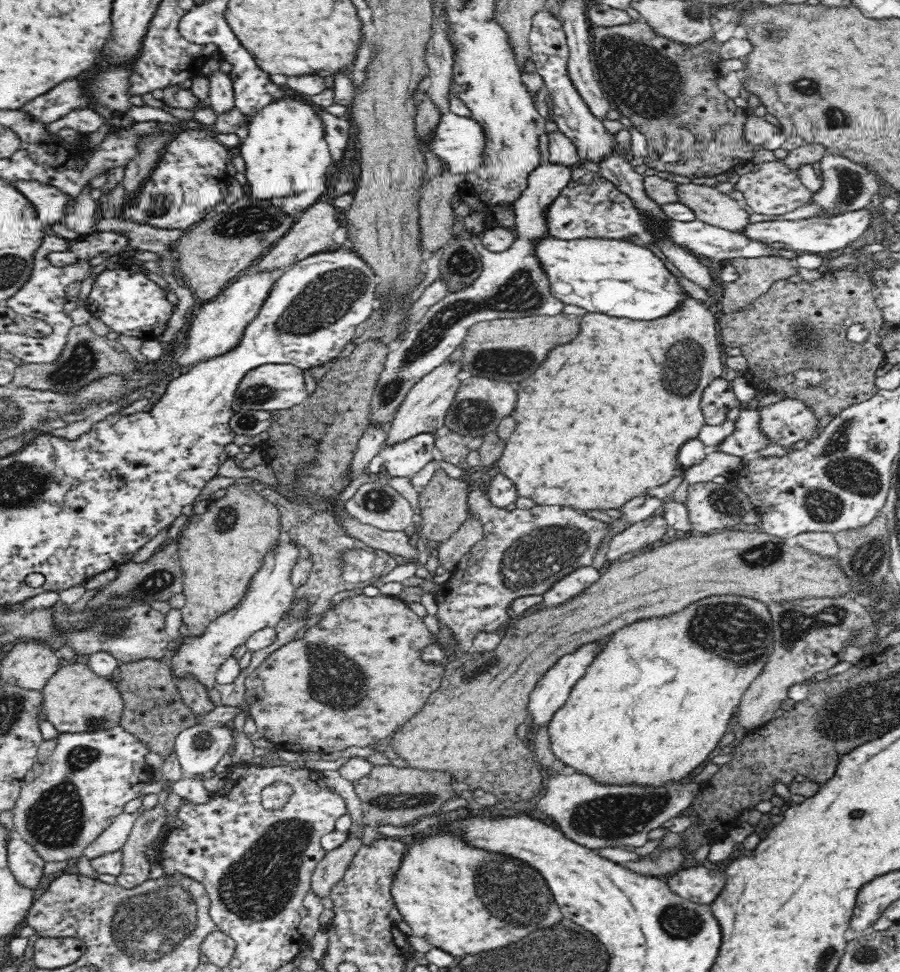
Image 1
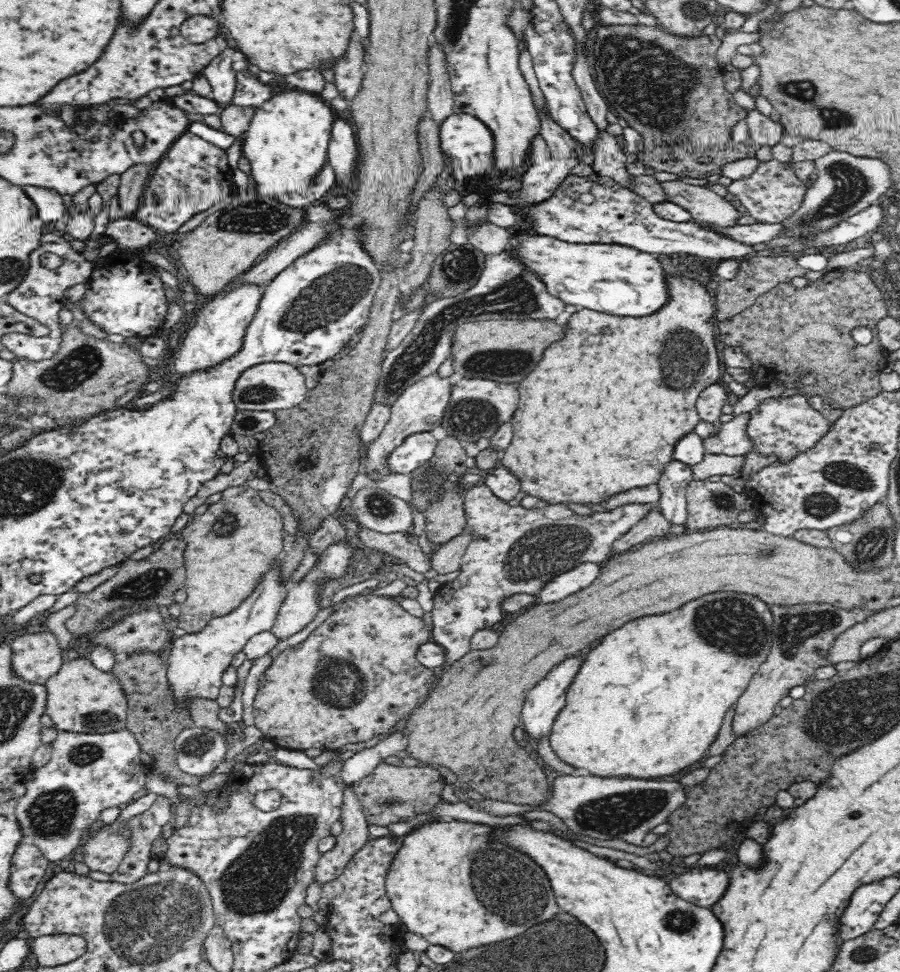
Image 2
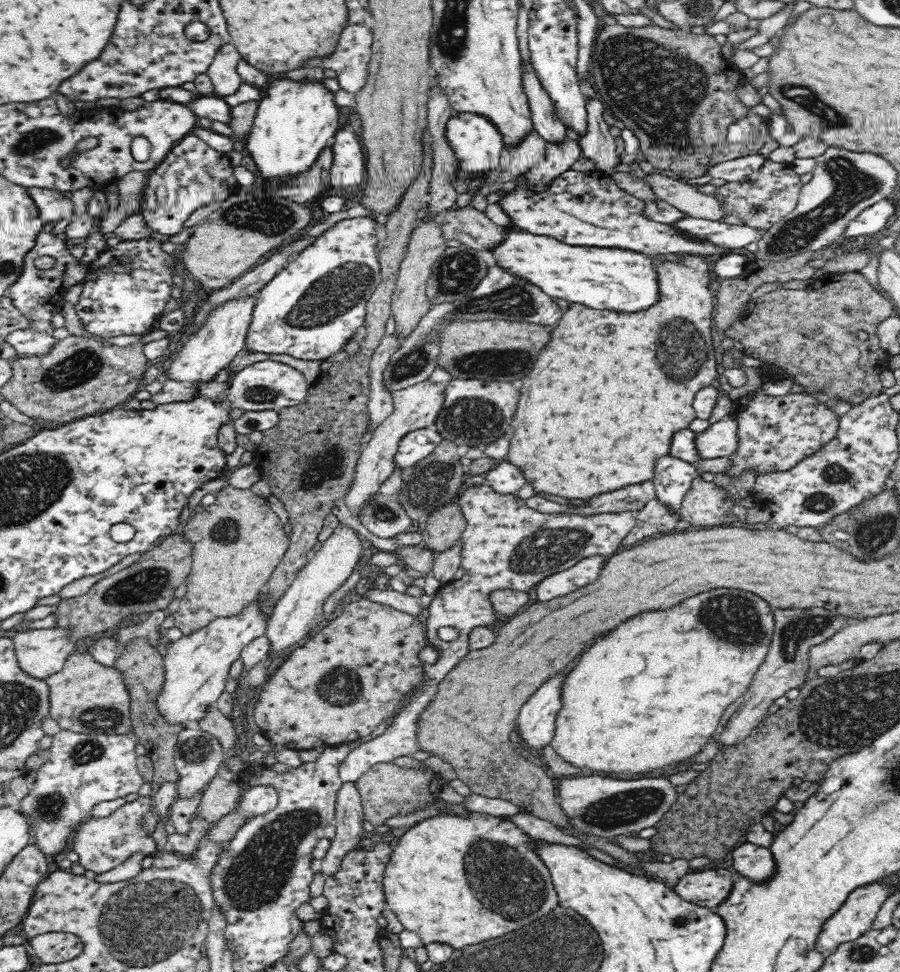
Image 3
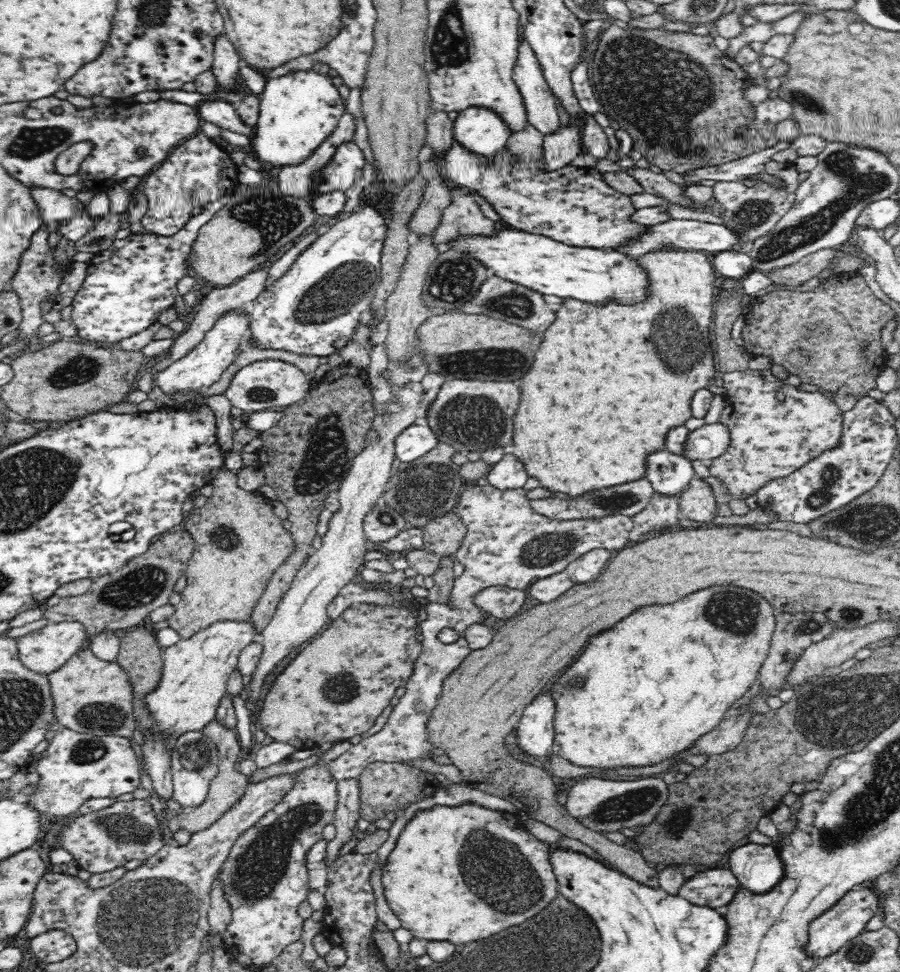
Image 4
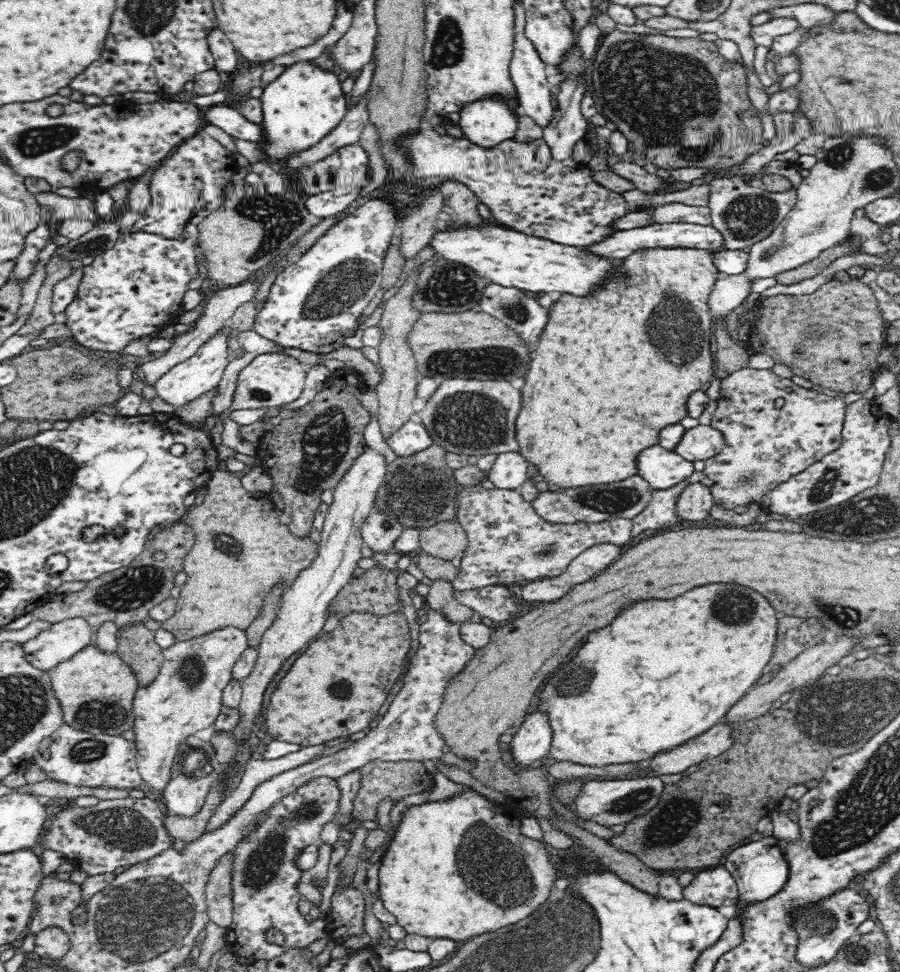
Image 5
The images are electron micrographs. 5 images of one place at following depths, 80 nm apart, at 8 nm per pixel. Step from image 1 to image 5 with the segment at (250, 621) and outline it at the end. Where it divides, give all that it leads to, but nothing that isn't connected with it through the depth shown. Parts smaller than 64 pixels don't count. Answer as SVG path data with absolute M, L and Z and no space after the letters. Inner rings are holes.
M225 626L192 640L176 641L163 650L163 662L158 676L146 687L139 686L134 694L135 723L132 724L131 729L134 733L133 742L136 747L137 765L143 780L143 787L151 787L156 791L164 790L171 779L171 768L178 745L189 736L196 734L198 730L214 724L223 709L222 690L230 682L232 667L247 648L247 632L244 629Z

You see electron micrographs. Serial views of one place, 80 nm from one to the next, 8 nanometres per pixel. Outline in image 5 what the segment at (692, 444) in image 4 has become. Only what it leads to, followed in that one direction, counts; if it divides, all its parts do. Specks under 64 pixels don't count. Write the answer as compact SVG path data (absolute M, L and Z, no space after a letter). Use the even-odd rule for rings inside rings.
M698 425L685 430L681 442L673 449L675 454L690 462L713 458L724 448L724 438L710 425Z

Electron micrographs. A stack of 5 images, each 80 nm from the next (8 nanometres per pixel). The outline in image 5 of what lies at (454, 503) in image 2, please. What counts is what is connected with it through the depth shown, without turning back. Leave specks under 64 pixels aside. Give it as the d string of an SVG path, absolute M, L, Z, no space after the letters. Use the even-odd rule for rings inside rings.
M437 522L419 530L419 552L451 561L468 546L468 539L458 522Z

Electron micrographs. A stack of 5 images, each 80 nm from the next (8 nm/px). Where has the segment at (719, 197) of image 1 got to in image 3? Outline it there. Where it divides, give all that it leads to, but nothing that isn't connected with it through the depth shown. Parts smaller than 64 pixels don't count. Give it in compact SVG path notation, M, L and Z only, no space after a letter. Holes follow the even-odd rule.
M658 172L645 174L642 179L652 187L656 198L678 207L690 217L716 221L727 216L719 198L701 194L697 186L684 184Z

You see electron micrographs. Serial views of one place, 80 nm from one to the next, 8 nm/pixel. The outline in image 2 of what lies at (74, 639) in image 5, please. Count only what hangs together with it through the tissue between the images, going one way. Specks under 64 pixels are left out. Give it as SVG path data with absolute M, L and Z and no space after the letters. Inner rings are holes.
M49 630L48 632L22 634L22 636L12 640L11 647L13 650L12 671L21 680L27 680L28 683L45 684L51 676L54 676L60 670L64 662L62 654L65 650L58 645L56 635Z

